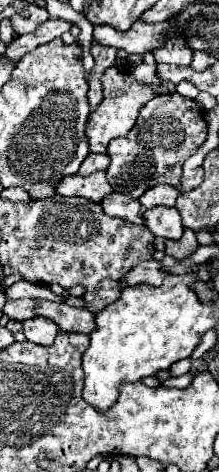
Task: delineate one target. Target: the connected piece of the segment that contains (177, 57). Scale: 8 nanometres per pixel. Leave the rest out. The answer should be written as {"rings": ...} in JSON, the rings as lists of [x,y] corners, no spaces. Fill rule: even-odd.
{"rings":[[[171,37],[163,49],[153,51],[157,63],[175,63],[179,67],[187,67],[191,63],[193,51],[185,47],[183,37]]]}

